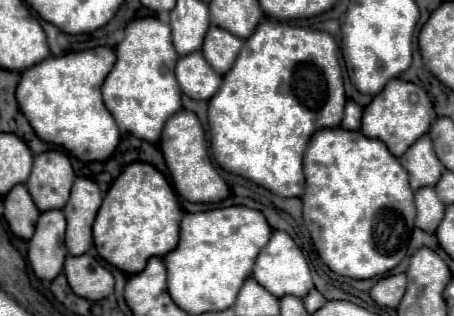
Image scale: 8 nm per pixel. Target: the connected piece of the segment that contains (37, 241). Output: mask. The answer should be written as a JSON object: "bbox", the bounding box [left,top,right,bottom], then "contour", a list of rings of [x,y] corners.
{"bbox":[27,211,65,281],"contour":[[[45,211],[39,217],[35,235],[27,243],[27,259],[41,281],[53,281],[63,271],[65,217],[61,211]]]}

